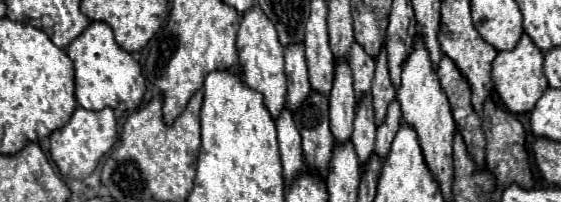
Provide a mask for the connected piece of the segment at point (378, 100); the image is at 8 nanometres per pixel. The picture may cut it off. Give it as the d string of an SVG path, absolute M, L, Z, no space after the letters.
M385 49L379 53L377 57L377 69L375 69L375 79L371 85L371 95L373 95L373 111L375 111L375 125L383 125L385 115L387 115L387 107L389 103L395 99L397 91L391 85L389 79L389 71L387 71L387 53Z

